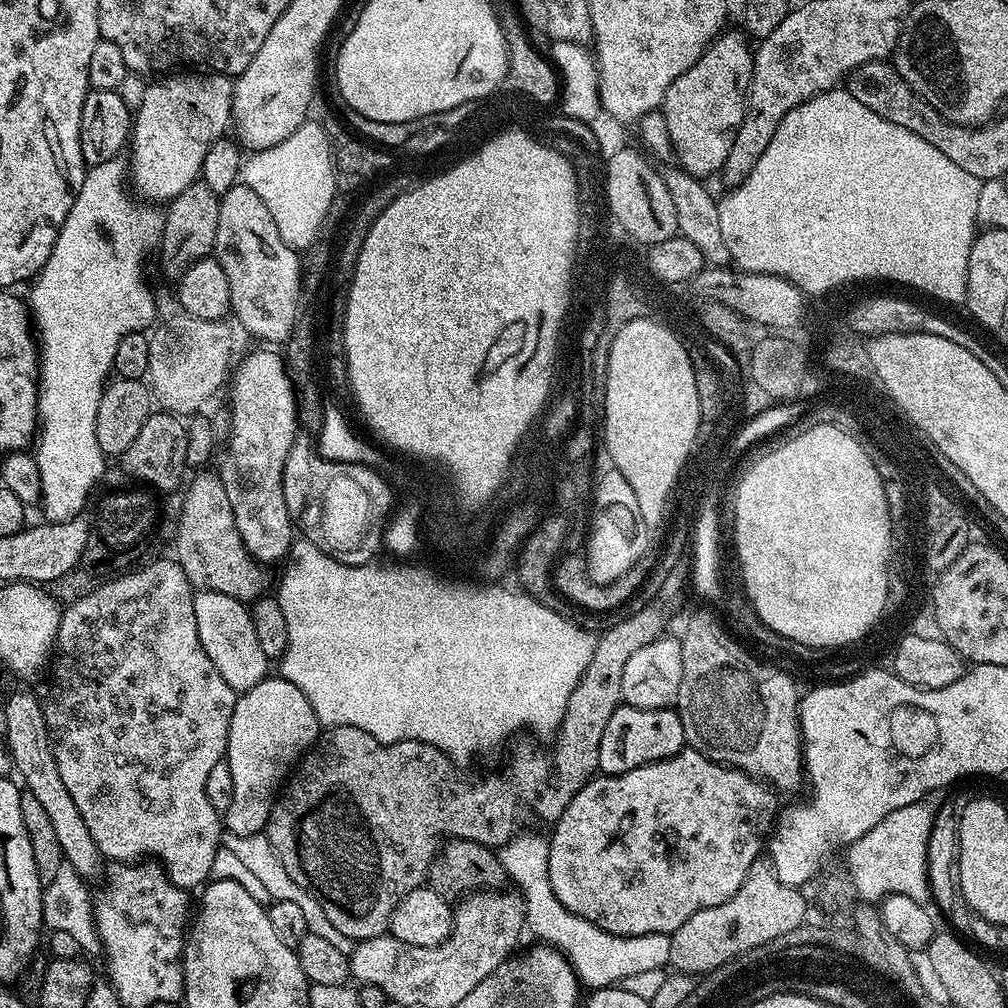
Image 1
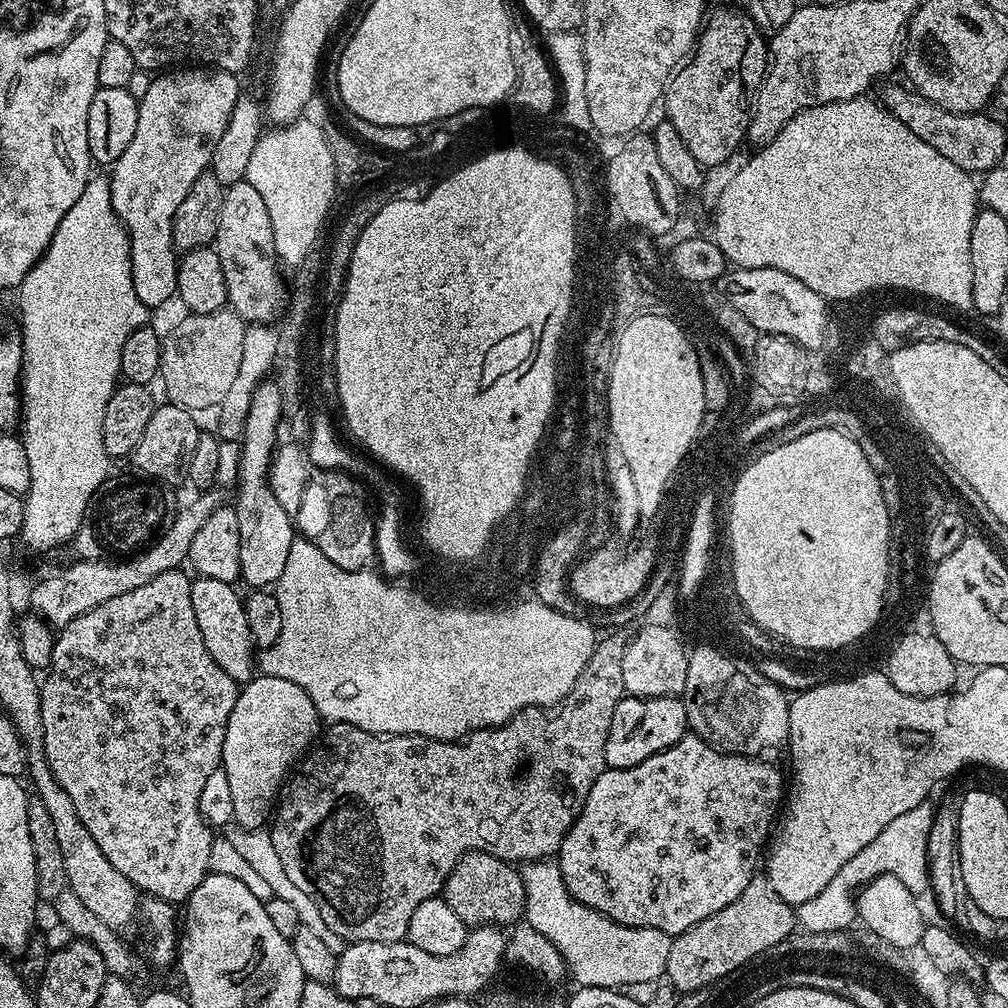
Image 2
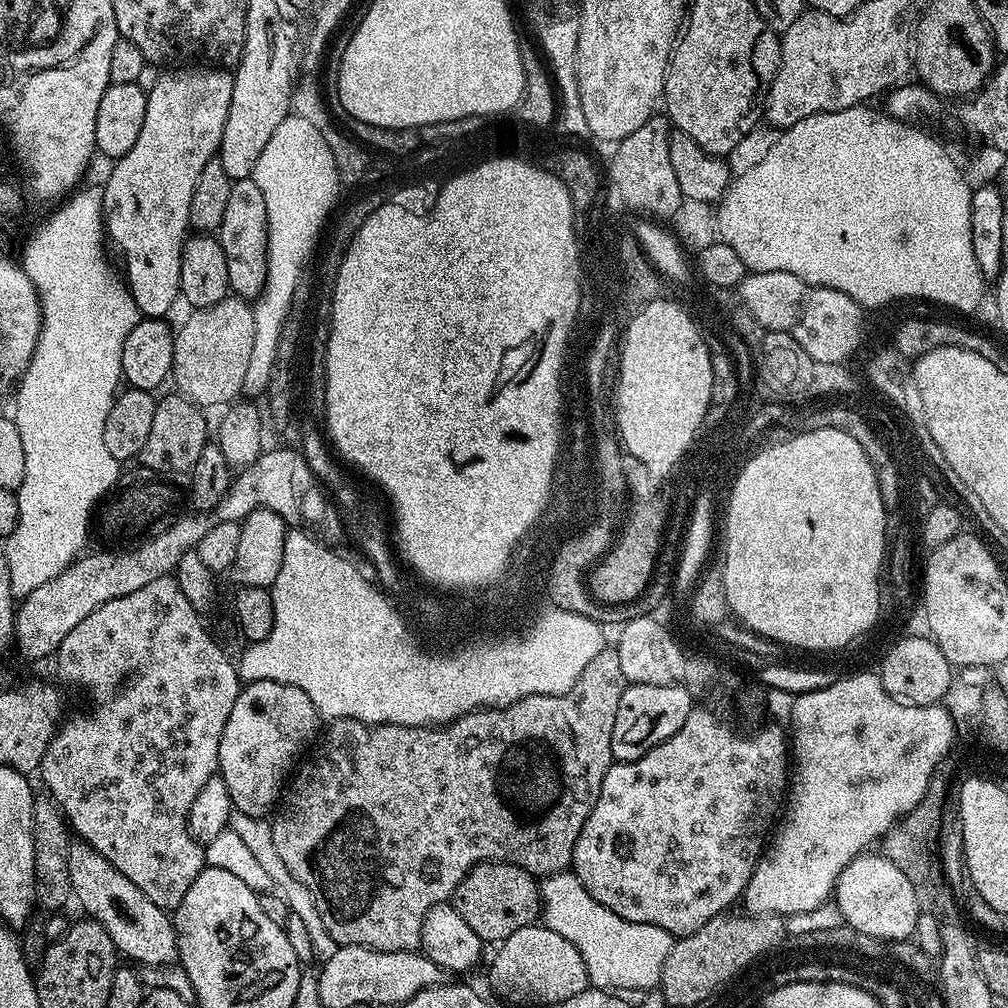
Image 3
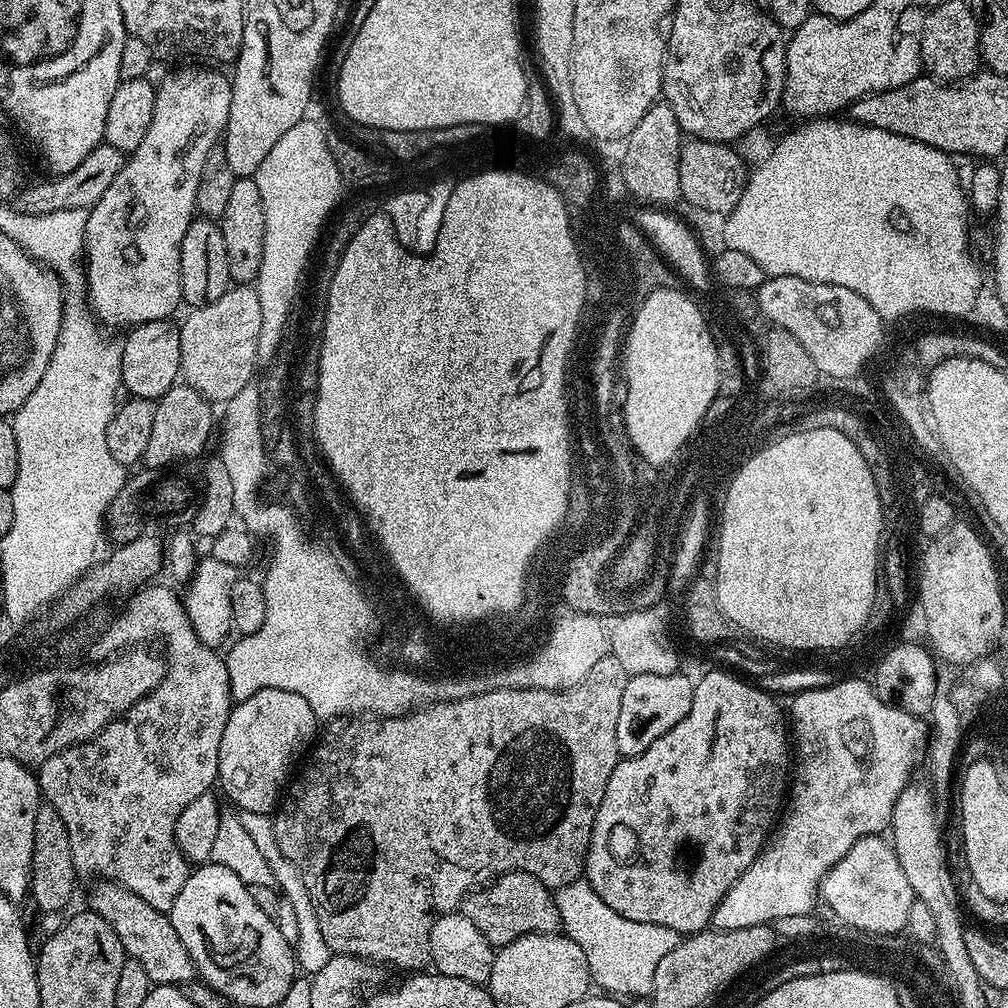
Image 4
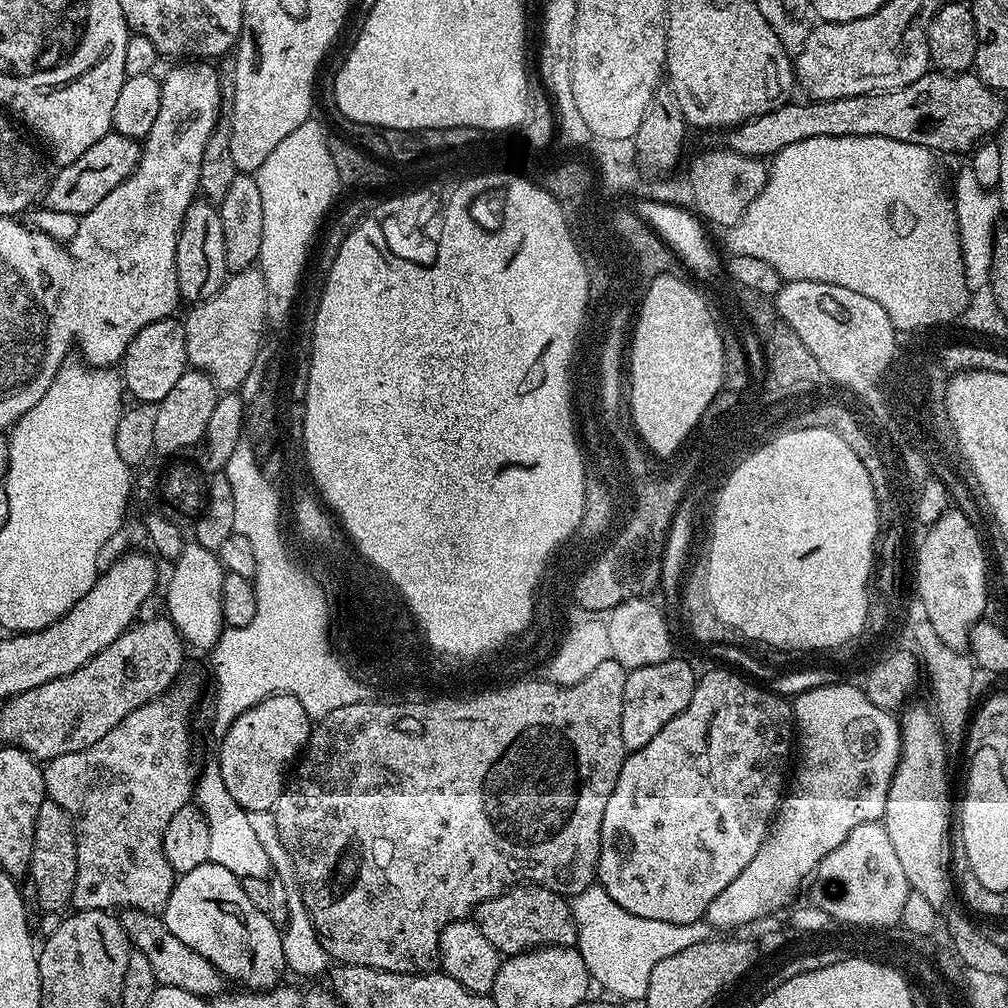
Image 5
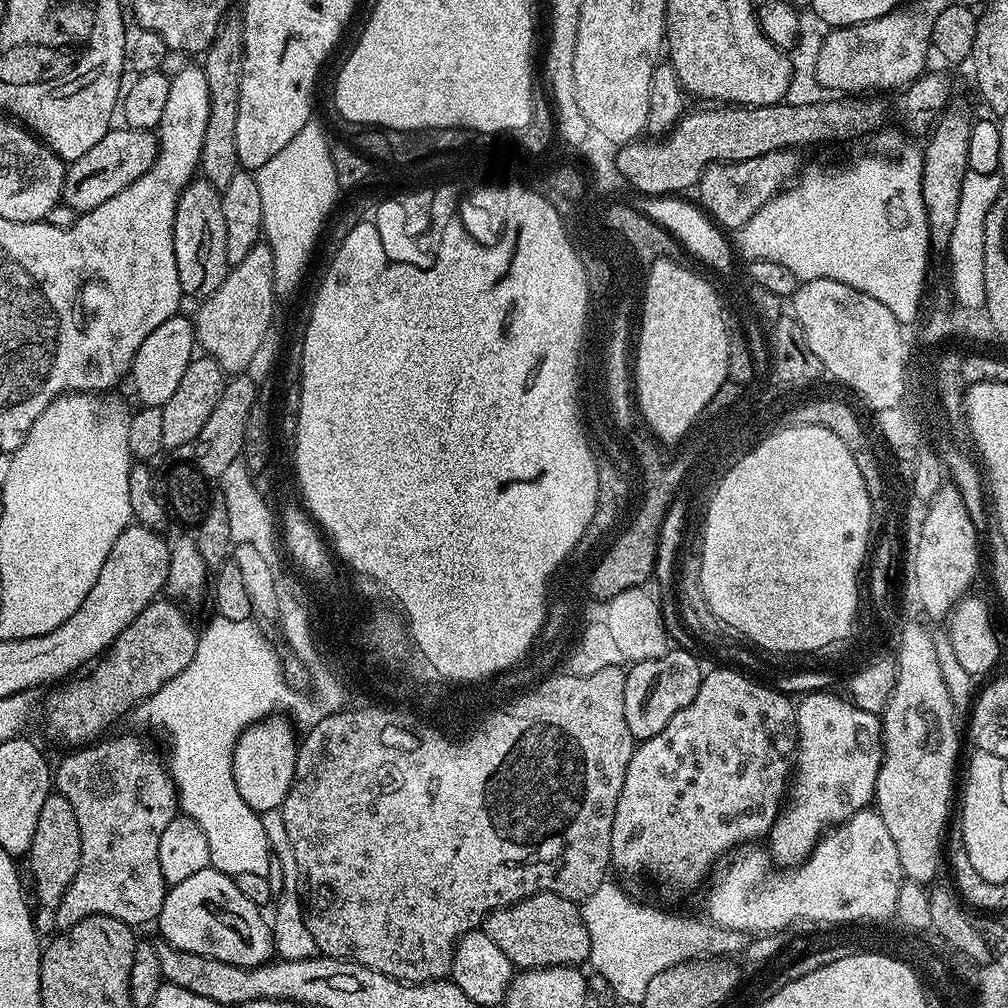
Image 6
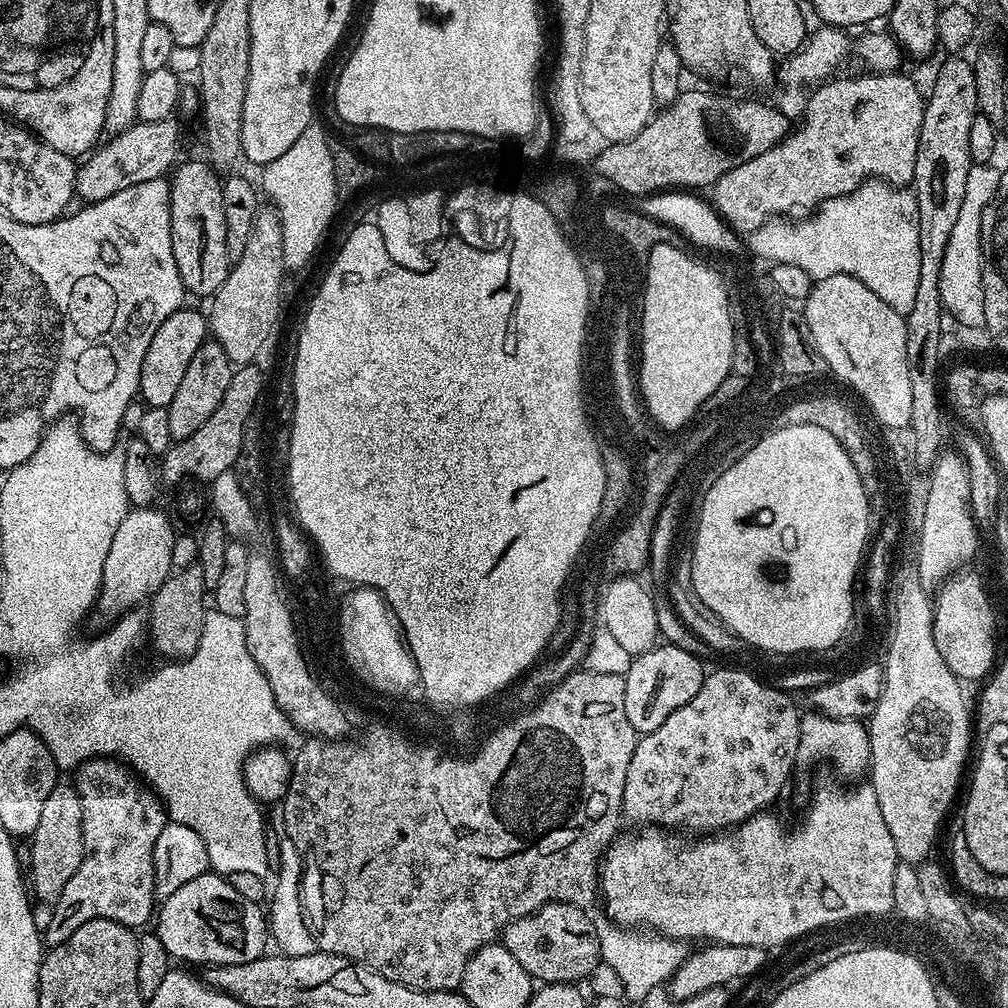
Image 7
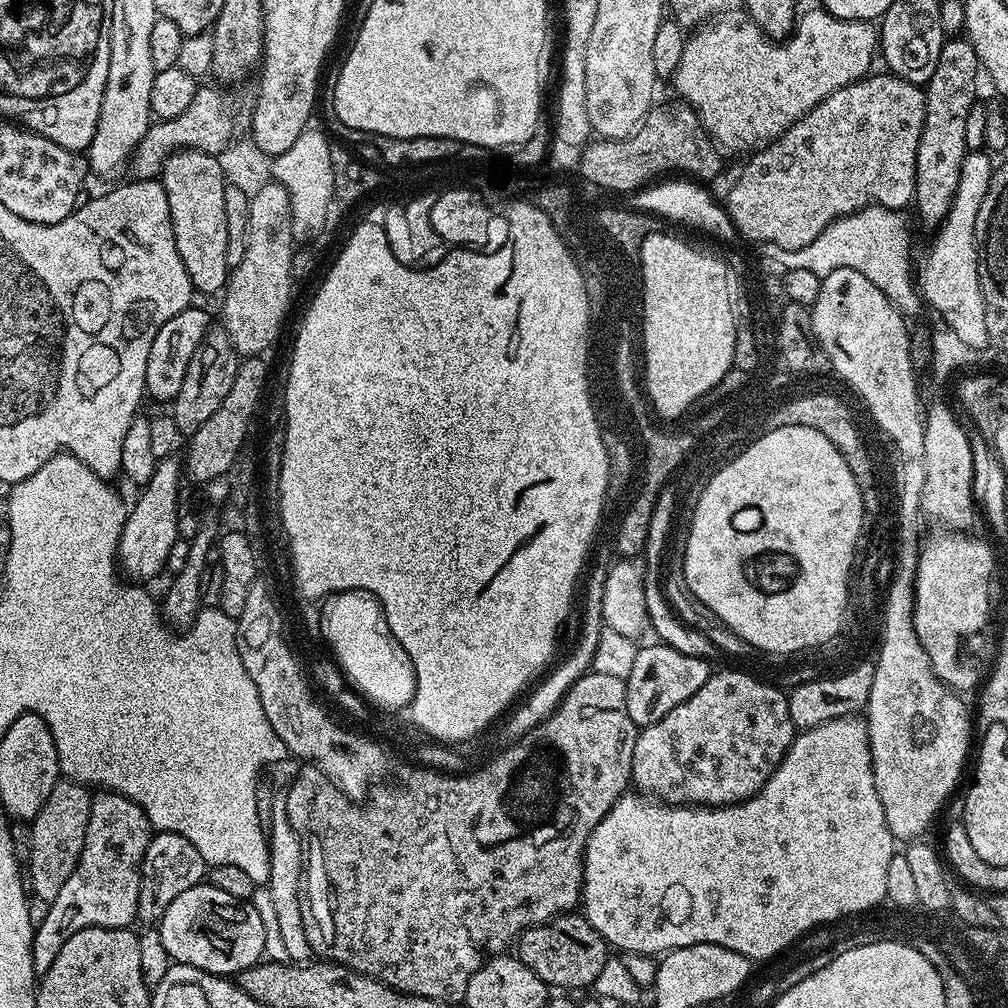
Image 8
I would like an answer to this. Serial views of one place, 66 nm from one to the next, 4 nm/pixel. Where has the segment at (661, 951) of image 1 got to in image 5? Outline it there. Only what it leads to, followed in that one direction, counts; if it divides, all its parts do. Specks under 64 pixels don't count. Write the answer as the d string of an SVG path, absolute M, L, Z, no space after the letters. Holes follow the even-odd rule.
M596 882L582 894L573 897L570 903L577 930L576 948L586 961L591 979L618 994L623 1001L644 999L650 975L659 962L698 942L711 939L714 934L712 925L706 920L678 924L630 914L618 906Z

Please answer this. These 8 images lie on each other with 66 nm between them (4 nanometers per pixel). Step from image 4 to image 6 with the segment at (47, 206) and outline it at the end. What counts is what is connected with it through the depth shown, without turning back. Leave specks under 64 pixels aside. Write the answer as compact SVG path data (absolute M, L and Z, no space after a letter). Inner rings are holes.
M127 126L109 128L102 142L96 143L91 150L86 150L86 154L82 154L82 158L67 165L60 195L63 207L79 214L94 210L94 206L102 206L102 202L107 202L109 198L114 198L114 194L126 190L130 182L138 182L138 178L142 178L142 174L146 174L146 170L154 166L154 158L159 149L155 131Z

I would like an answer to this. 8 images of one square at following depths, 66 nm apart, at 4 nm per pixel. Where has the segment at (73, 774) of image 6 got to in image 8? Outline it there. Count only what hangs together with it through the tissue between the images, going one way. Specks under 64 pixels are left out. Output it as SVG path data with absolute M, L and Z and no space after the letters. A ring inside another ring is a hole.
M100 790L92 797L90 806L90 822L86 826L86 842L82 846L82 854L74 874L66 878L66 886L58 890L58 898L50 901L48 913L41 924L35 925L32 934L32 961L37 973L50 970L50 962L62 950L66 938L70 934L78 934L83 928L126 928L137 923L138 892L144 868L144 855L148 843L152 841L154 829L142 806L138 806L130 798L117 792Z

